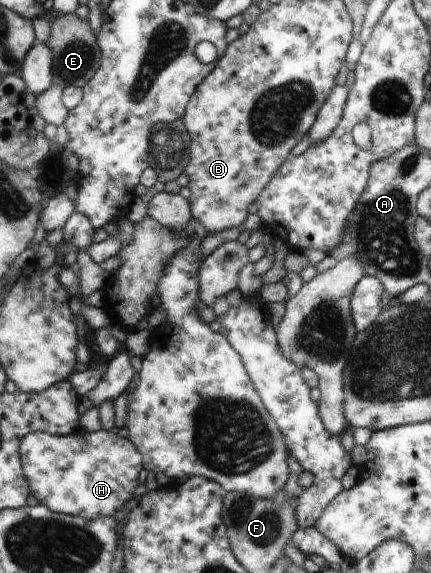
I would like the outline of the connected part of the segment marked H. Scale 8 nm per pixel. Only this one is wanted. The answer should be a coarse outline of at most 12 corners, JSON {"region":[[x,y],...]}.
{"region":[[113,430],[21,442],[34,497],[82,518],[122,513],[146,473]]}

